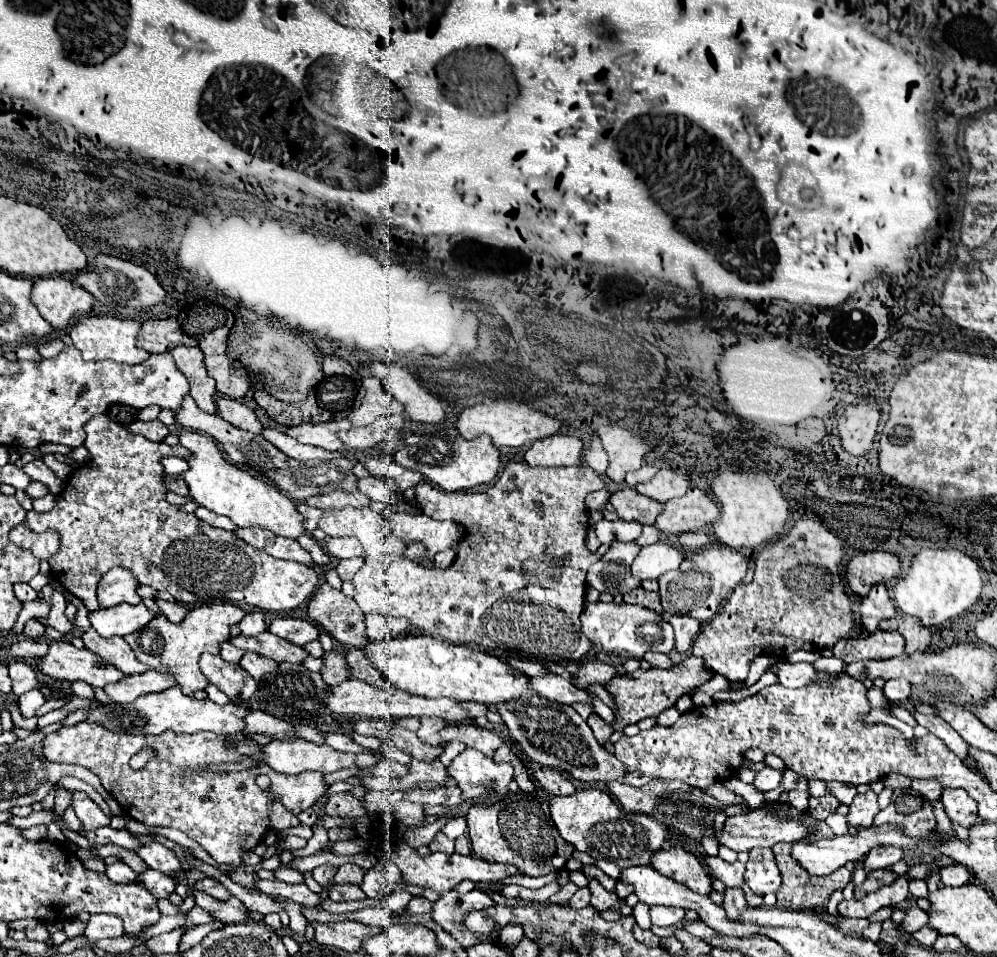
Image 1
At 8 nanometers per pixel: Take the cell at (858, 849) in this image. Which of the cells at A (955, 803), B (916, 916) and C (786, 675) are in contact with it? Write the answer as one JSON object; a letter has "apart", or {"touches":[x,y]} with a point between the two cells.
{"A":"apart","B":"apart","C":"apart"}

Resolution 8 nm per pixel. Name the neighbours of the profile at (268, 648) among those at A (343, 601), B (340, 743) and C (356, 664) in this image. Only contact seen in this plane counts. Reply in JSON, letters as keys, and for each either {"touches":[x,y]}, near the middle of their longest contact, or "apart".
{"A":"apart","B":"apart","C":"apart"}

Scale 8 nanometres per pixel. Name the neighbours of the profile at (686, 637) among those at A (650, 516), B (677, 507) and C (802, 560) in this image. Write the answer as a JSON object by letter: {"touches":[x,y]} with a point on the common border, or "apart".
{"A":"apart","B":"apart","C":{"touches":[697,636]}}

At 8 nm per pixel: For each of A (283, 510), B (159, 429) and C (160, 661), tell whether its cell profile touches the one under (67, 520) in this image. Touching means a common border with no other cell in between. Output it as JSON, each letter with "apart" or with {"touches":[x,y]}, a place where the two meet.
{"A":{"touches":[185,449]},"B":{"touches":[141,435]},"C":{"touches":[214,602]}}

